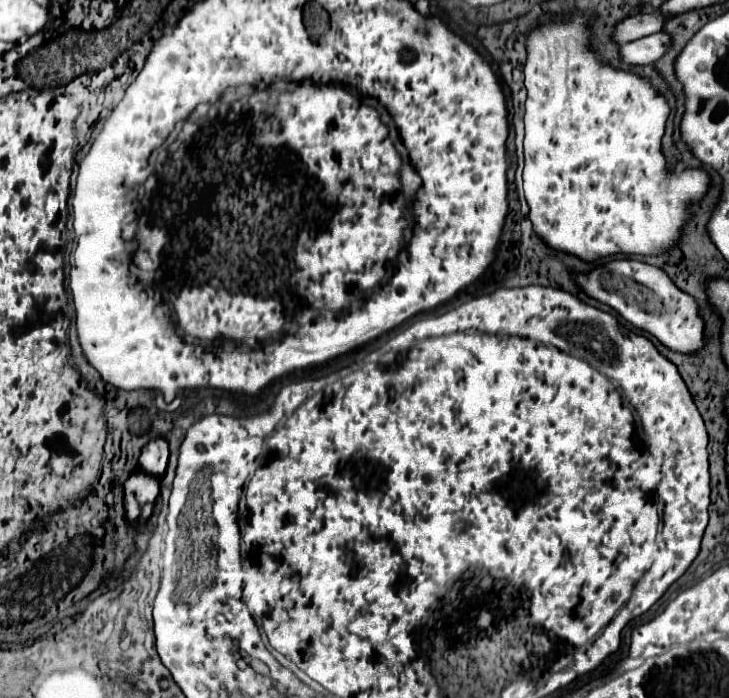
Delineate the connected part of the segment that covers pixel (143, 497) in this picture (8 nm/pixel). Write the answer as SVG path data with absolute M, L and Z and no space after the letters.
M135 470L125 480L125 510L129 522L145 522L153 512L153 502L159 496L159 480Z

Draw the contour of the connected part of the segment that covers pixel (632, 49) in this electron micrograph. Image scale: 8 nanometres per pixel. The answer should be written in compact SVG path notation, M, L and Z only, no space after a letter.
M657 32L645 38L633 40L629 44L623 44L619 48L619 56L623 62L631 66L649 66L655 60L659 60L663 52L667 52L669 44L671 44L671 36L665 32Z

